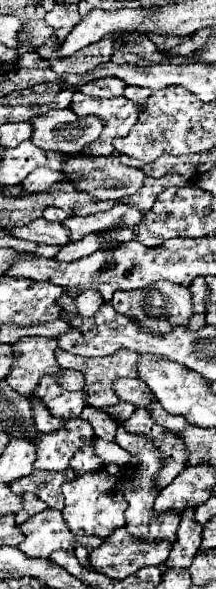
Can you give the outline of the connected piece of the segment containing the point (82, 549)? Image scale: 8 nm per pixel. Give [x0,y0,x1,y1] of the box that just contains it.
[19,509,103,567]

